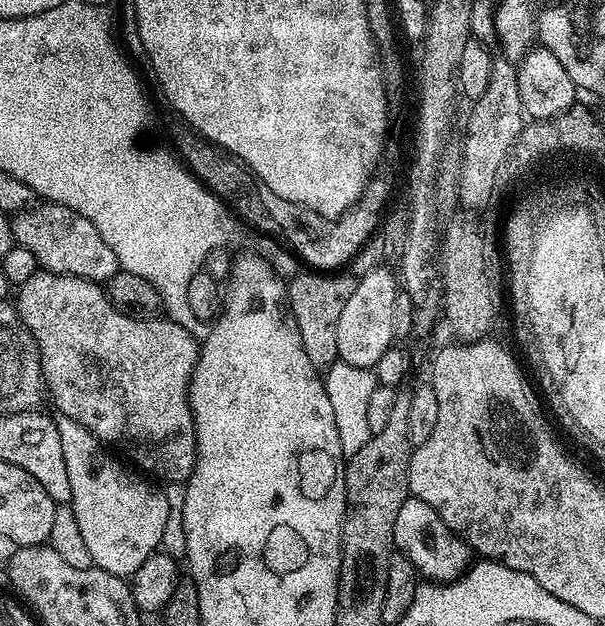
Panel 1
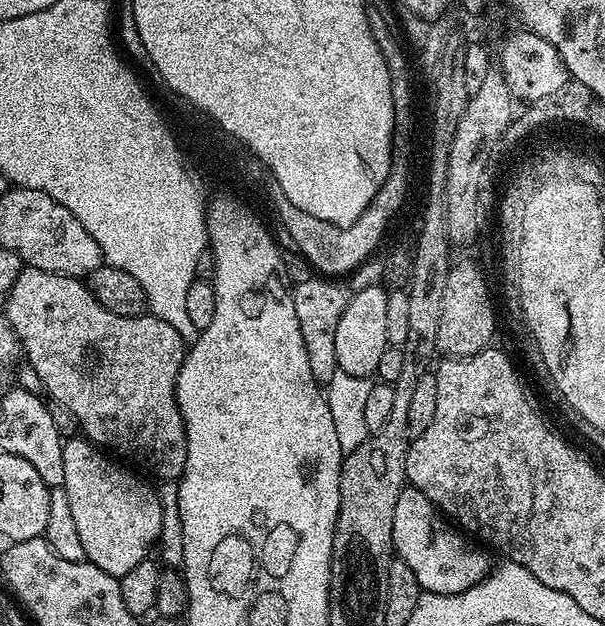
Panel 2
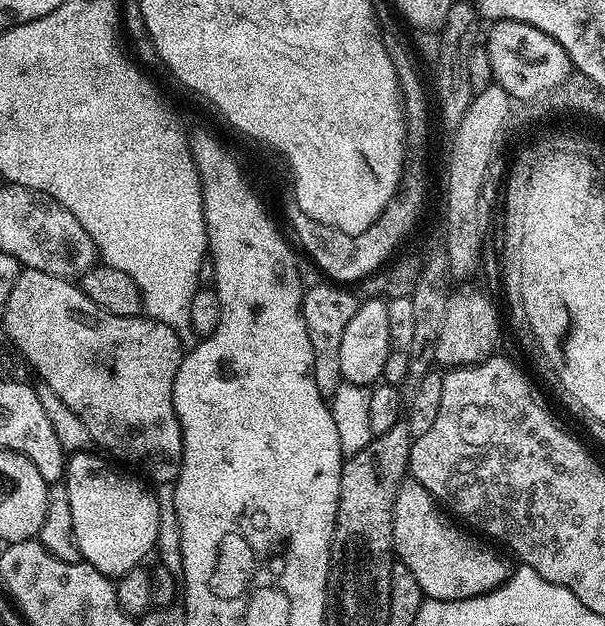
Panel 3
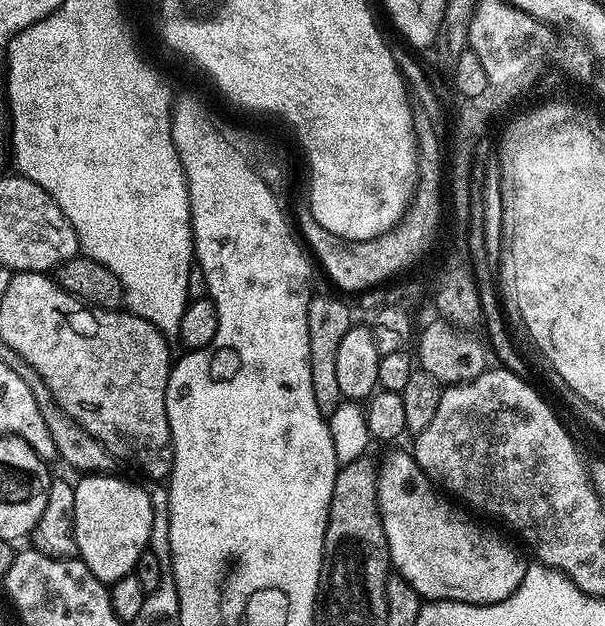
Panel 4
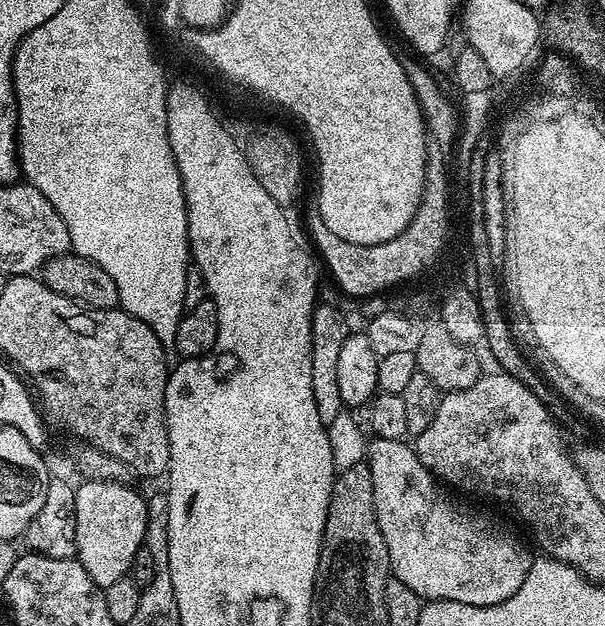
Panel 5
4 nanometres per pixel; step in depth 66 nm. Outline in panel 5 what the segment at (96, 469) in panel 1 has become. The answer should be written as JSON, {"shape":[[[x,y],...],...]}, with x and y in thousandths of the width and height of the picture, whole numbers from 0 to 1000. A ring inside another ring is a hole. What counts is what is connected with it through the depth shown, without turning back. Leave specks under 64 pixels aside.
{"shape":[[[139,767],[126,780],[126,885],[124,893],[155,923],[165,939],[182,936],[182,930],[195,930],[195,923],[213,919],[220,912],[218,899],[225,887],[233,885],[243,840],[243,797],[230,792],[223,778],[208,773],[190,773],[174,767]]]}

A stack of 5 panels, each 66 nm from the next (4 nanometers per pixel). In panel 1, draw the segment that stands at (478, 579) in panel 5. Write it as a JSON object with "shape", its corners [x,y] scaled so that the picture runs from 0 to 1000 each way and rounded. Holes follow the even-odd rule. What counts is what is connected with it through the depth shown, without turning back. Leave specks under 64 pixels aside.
{"shape":[[[676,791],[674,799],[664,802],[664,815],[658,815],[653,874],[660,887],[669,888],[686,904],[689,915],[707,930],[755,927],[777,906],[774,871],[737,840],[737,834],[731,834],[717,808],[704,808],[704,802],[683,791]]]}

